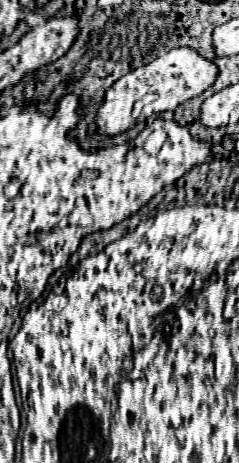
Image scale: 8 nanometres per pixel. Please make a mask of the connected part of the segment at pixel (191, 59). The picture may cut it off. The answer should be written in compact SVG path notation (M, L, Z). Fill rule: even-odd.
M178 47L168 51L166 55L154 59L152 63L138 67L134 71L130 71L128 75L120 77L106 93L104 93L104 101L98 107L98 117L96 117L96 133L100 135L120 135L126 133L128 129L132 129L136 125L136 119L132 117L132 109L134 103L138 99L142 99L146 93L156 93L158 95L158 103L156 103L156 111L172 111L176 109L180 103L202 95L218 77L218 67L212 61L206 61L204 57L200 57L194 49L190 47Z

